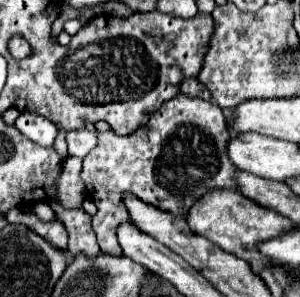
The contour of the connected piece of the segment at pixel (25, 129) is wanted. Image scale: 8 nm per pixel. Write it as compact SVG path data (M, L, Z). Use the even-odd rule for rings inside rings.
M20 114L16 120L16 128L32 142L40 146L52 146L58 134L58 128L44 116L38 114Z

